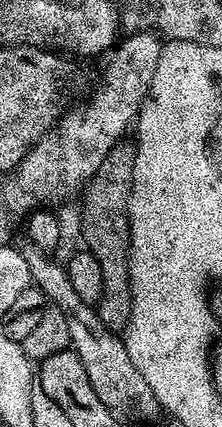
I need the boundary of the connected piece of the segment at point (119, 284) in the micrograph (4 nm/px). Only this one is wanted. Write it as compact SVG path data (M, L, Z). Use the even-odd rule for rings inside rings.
M117 148L109 152L106 160L98 164L98 172L94 172L92 181L87 183L83 191L84 207L80 210L83 245L102 267L102 296L96 306L96 315L102 320L102 324L113 332L123 331L132 315L132 285L128 267L128 253L132 241L128 223L128 201L132 191L135 159L136 151L132 148Z

